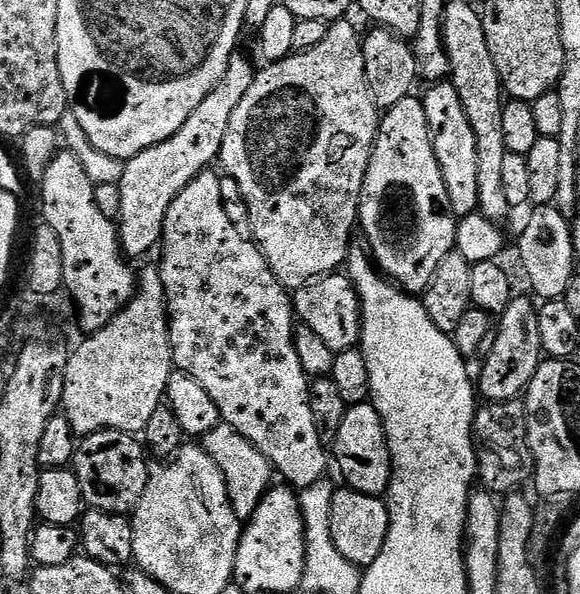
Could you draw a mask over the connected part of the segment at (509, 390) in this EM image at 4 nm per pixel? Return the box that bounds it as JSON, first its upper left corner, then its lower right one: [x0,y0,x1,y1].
[476,295,544,402]

